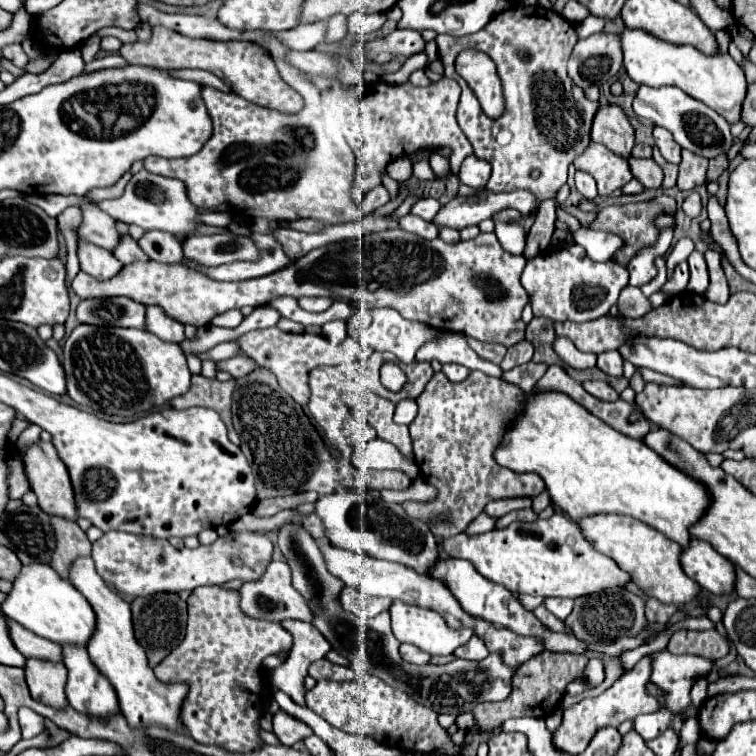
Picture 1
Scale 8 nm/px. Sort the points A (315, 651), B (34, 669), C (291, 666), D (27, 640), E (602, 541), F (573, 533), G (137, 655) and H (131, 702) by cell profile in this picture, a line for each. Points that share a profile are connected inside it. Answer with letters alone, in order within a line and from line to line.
A C
B
D
E
F
G H

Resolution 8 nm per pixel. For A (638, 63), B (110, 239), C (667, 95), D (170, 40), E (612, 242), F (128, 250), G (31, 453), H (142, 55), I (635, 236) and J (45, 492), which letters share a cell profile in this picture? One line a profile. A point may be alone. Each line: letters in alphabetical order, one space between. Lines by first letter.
A
B
C
D H
E
F
G J
I

